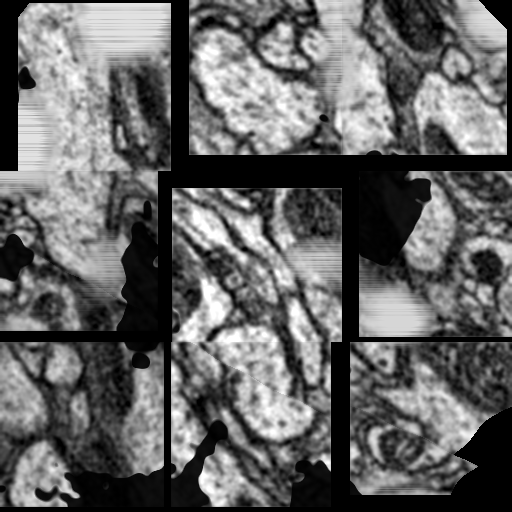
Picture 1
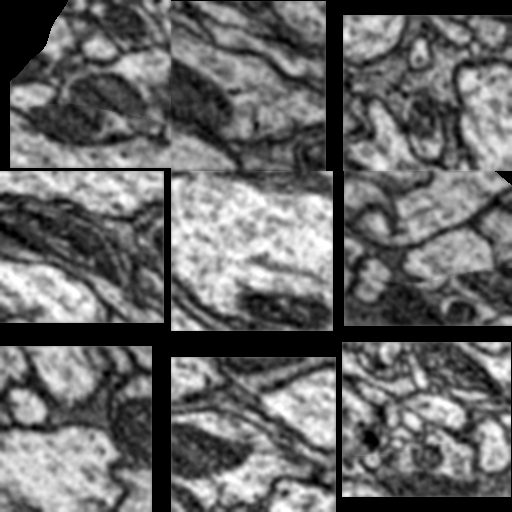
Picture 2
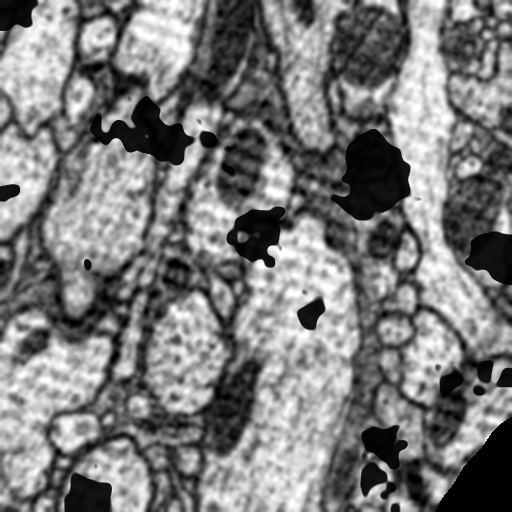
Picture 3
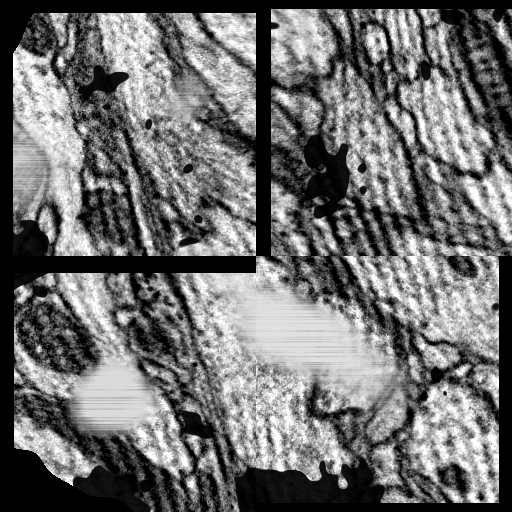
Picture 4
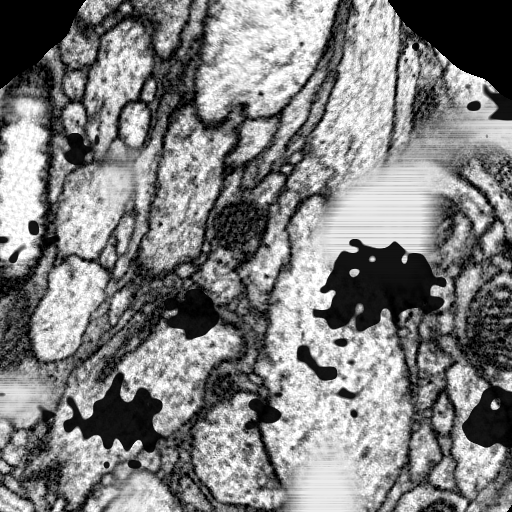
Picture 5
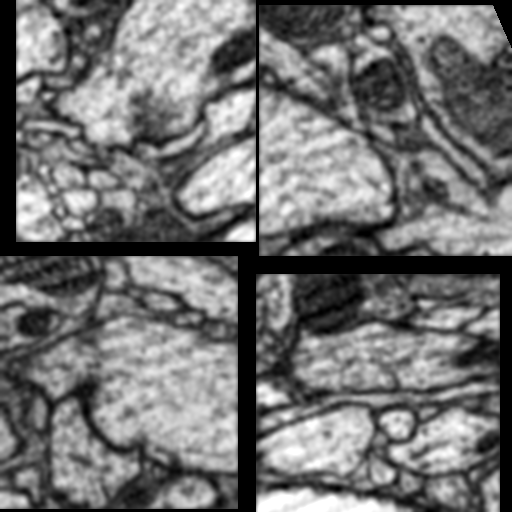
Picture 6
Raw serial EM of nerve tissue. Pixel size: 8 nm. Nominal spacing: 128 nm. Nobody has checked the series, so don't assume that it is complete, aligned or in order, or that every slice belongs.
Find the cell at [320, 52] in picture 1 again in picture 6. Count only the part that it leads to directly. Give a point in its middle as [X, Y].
[229, 112]

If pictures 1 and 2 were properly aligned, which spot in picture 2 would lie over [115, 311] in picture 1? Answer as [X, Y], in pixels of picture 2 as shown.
[262, 377]

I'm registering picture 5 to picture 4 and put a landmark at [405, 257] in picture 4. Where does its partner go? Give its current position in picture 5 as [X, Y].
[141, 365]

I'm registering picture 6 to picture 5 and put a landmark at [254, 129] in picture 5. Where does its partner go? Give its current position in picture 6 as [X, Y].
[430, 323]

